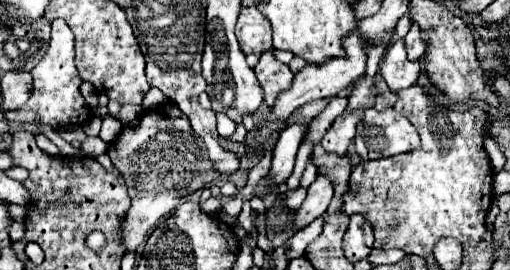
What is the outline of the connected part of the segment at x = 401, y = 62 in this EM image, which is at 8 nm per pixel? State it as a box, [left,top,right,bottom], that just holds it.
[380,40,420,92]

